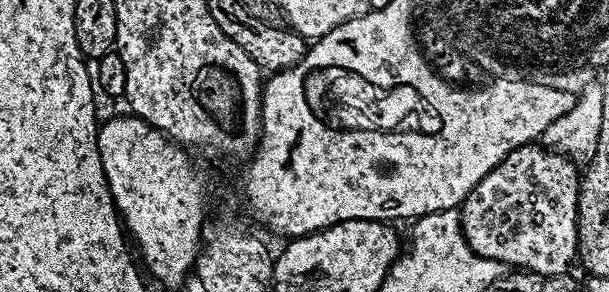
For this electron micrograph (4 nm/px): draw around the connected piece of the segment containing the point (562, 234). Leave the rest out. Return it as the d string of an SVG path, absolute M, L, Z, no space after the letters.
M531 142L521 144L518 148L514 148L506 155L505 158L489 172L485 178L477 184L466 195L466 199L460 205L460 215L462 217L462 233L468 242L468 246L477 256L483 256L489 260L495 260L501 264L509 266L514 270L525 270L535 272L541 276L564 276L571 271L570 263L575 263L578 255L578 230L575 225L578 222L578 186L580 183L580 168L577 168L572 161L566 157L566 154L550 154L554 156L546 156L547 149L541 148L541 143Z

